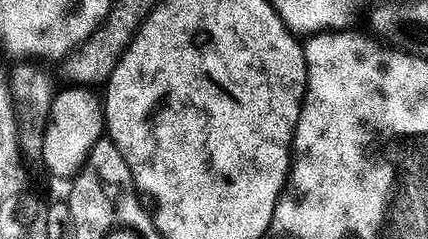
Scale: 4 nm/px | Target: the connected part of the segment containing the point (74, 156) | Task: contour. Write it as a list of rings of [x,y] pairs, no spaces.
[[[90,86],[59,87],[51,104],[50,120],[44,134],[41,163],[54,176],[73,178],[81,172],[86,160],[90,157],[92,146],[104,136],[104,100]]]

